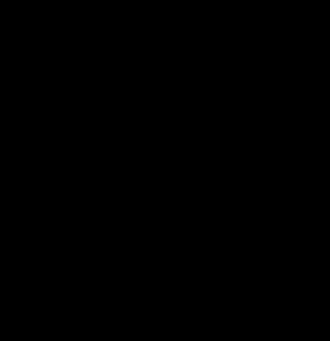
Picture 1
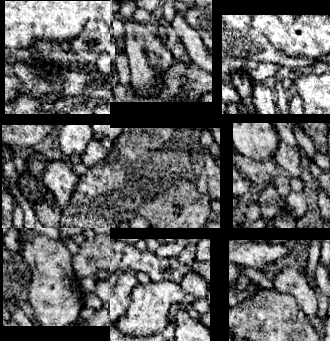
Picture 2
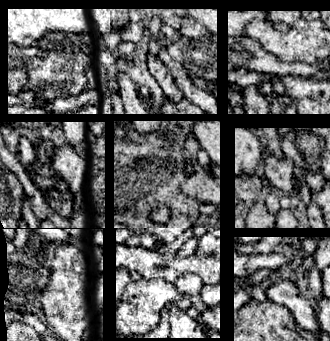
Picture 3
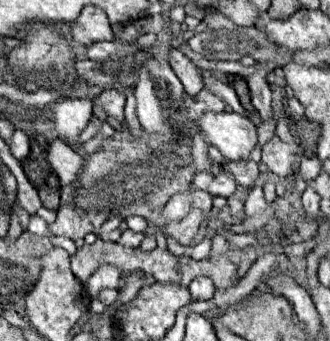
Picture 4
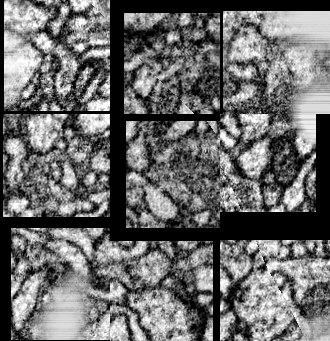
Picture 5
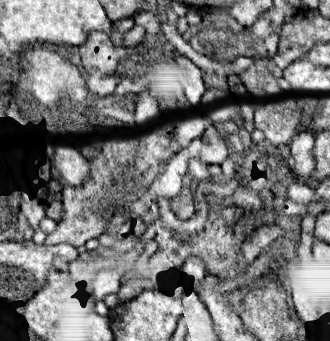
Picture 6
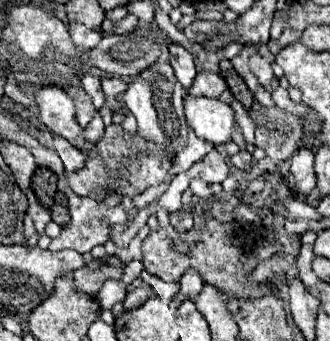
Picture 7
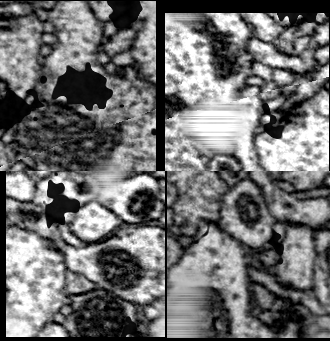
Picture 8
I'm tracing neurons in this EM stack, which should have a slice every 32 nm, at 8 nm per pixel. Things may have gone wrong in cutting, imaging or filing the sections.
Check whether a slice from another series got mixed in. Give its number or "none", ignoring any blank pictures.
8

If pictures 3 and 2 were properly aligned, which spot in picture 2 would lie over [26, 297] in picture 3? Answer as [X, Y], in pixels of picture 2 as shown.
[13, 293]

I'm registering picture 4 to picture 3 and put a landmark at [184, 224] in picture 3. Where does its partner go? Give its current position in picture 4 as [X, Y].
[197, 217]

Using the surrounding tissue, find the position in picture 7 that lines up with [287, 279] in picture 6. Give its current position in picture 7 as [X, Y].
[285, 288]

